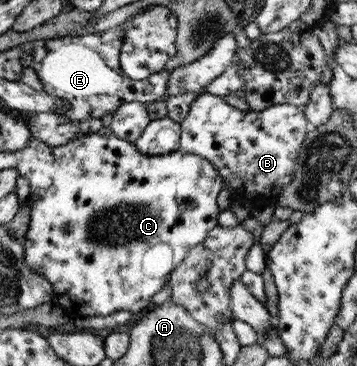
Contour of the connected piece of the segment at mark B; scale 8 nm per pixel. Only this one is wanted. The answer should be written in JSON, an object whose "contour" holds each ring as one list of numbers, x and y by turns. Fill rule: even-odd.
{"contour":[[205,91,191,101,187,115,178,124,179,151,201,156,215,166,231,194,241,189,241,195,253,195,259,205,268,206,275,205,281,189,291,180,301,142,309,130,298,106,279,104,258,112,241,111]]}

